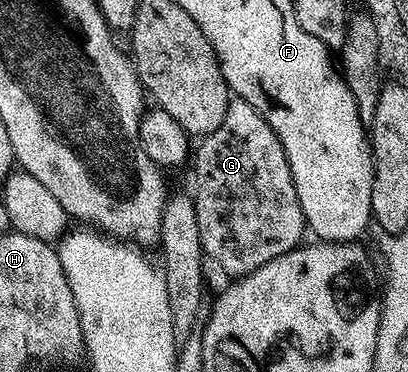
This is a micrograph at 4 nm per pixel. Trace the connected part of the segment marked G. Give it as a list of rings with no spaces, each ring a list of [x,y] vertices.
[[[233,97],[226,108],[226,116],[222,116],[222,124],[218,124],[218,128],[214,128],[214,132],[203,135],[199,142],[200,147],[197,150],[195,147],[194,150],[194,162],[196,158],[196,192],[194,191],[194,199],[197,208],[198,229],[201,232],[201,248],[209,259],[212,257],[226,273],[232,274],[231,277],[237,279],[262,268],[262,264],[270,264],[270,260],[296,249],[305,241],[306,223],[302,212],[302,204],[298,200],[298,192],[294,188],[294,180],[290,172],[290,164],[286,160],[286,152],[282,148],[282,140],[278,140],[274,128],[270,128],[270,124],[266,124],[266,120],[253,106],[246,104],[246,100]]]

